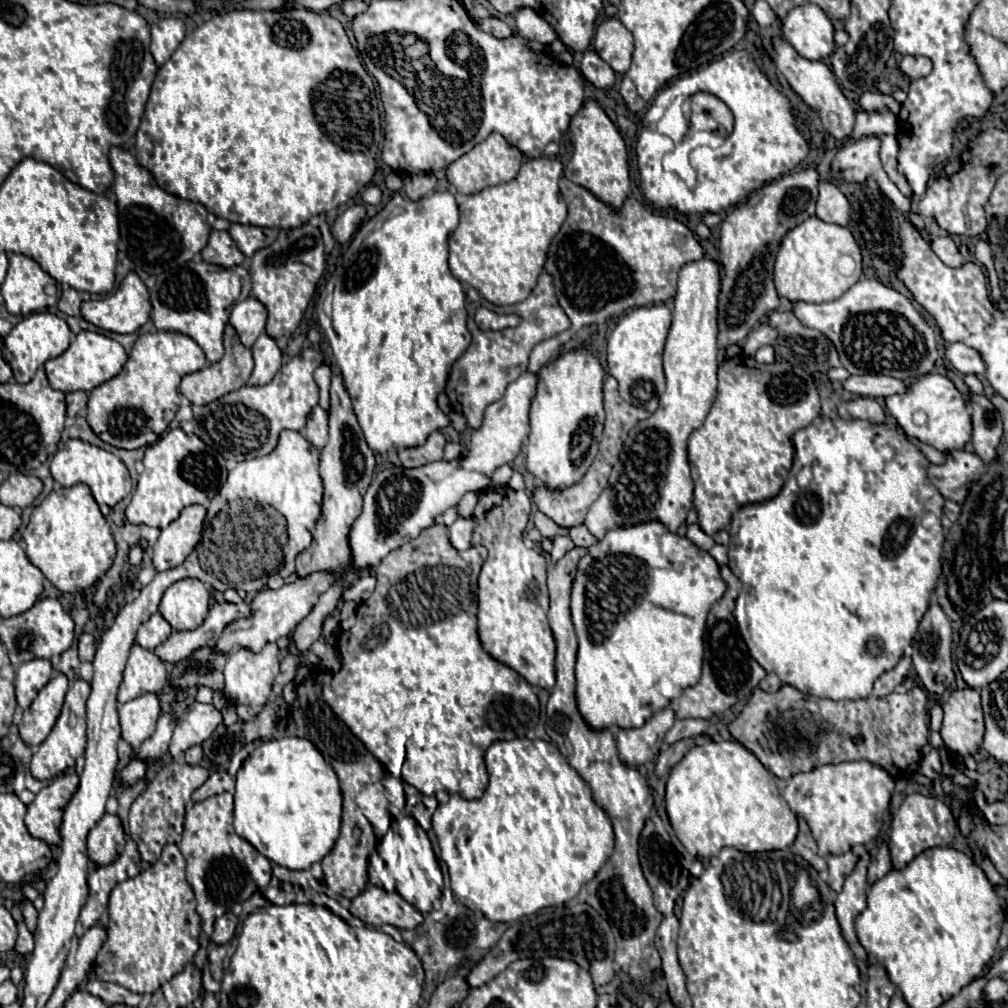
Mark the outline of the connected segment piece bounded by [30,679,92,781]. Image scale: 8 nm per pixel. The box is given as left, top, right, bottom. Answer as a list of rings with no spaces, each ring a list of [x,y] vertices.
[[[78,679],[72,683],[72,687],[66,693],[66,701],[62,707],[62,713],[54,725],[54,729],[50,731],[50,735],[46,737],[46,741],[38,747],[38,751],[32,757],[32,775],[40,781],[48,781],[54,779],[58,775],[62,775],[68,767],[74,765],[74,761],[84,755],[84,747],[86,747],[86,701],[90,697],[90,683],[84,679]]]

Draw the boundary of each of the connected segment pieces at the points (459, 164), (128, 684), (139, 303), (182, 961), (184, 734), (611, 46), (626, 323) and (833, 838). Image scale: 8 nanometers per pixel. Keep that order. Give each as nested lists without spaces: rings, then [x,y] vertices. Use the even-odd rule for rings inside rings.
[[[492,133],[486,141],[482,141],[480,145],[476,145],[464,157],[456,159],[448,167],[446,177],[458,189],[458,193],[474,195],[474,193],[480,193],[482,189],[486,189],[490,185],[500,185],[500,183],[512,181],[518,175],[520,165],[522,165],[522,153],[520,153],[520,149],[516,149],[514,145],[510,145],[500,133]]]
[[[134,645],[128,657],[124,679],[118,691],[118,703],[132,701],[144,693],[160,693],[168,683],[164,663],[152,653]]]
[[[128,273],[124,277],[124,281],[118,285],[118,289],[114,293],[110,293],[104,299],[90,299],[82,303],[82,317],[96,325],[98,329],[104,331],[112,331],[112,333],[136,333],[150,317],[150,297],[148,297],[148,289],[146,285],[140,281],[140,277],[136,273]]]
[[[166,845],[162,849],[160,859],[144,869],[140,875],[126,879],[124,883],[116,885],[110,893],[108,905],[108,923],[106,923],[106,941],[100,947],[94,973],[100,981],[118,983],[132,993],[154,993],[164,983],[168,983],[174,975],[182,973],[184,967],[190,963],[192,955],[198,951],[198,935],[200,935],[200,915],[196,913],[196,899],[194,891],[186,881],[186,863],[176,845]]]
[[[190,703],[186,711],[176,721],[170,753],[178,761],[184,757],[186,749],[194,745],[202,745],[222,723],[222,713],[214,705],[204,703]]]
[[[610,17],[598,25],[594,37],[594,51],[616,71],[626,73],[632,63],[634,37],[628,29],[616,19]]]
[[[646,305],[624,313],[608,337],[608,371],[618,381],[620,397],[636,407],[654,411],[664,393],[662,349],[670,329],[670,309],[666,305]]]
[[[848,761],[848,763],[838,763],[838,765],[822,765],[816,767],[808,773],[796,773],[792,777],[794,785],[798,787],[796,791],[796,815],[806,819],[812,837],[818,845],[818,855],[826,857],[828,853],[832,855],[840,855],[846,853],[846,845],[864,845],[868,841],[872,841],[874,837],[878,837],[884,819],[888,817],[888,809],[890,809],[890,797],[894,793],[894,779],[880,769],[880,765],[874,765],[870,761]]]

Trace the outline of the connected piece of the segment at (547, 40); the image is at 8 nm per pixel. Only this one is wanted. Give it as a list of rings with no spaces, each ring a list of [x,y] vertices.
[[[520,9],[518,11],[516,29],[522,37],[526,37],[530,41],[538,41],[542,45],[550,45],[558,39],[556,31],[542,17],[538,17],[532,9]]]

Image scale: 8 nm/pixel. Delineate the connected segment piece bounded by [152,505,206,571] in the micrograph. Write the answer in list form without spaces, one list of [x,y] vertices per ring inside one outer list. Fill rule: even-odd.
[[[202,505],[184,507],[180,517],[162,529],[154,545],[154,567],[156,571],[166,571],[184,563],[184,559],[194,551],[202,535],[202,521],[206,509]]]

